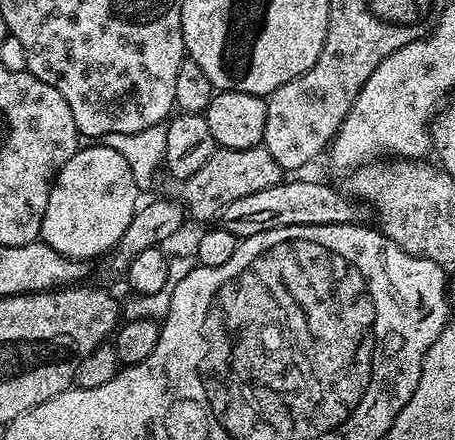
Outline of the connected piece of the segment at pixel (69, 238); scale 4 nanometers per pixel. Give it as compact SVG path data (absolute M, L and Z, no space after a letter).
M105 145L83 146L59 169L58 176L50 187L48 209L44 209L41 242L69 259L94 261L97 255L105 256L114 250L120 237L124 237L124 229L128 229L128 221L132 221L132 217L138 211L140 206L138 187L140 187L139 179L132 173L132 169L128 169L128 161L124 161L124 157L116 153L116 149Z

